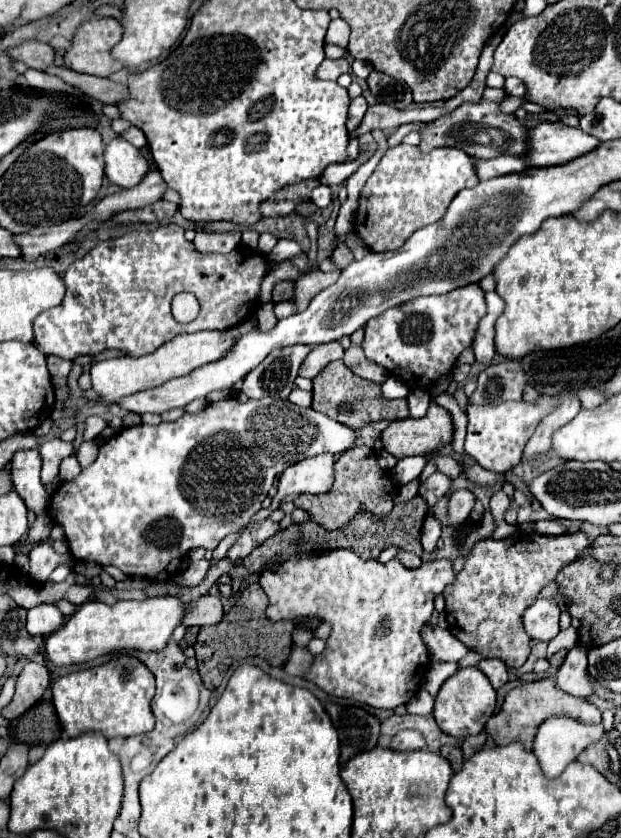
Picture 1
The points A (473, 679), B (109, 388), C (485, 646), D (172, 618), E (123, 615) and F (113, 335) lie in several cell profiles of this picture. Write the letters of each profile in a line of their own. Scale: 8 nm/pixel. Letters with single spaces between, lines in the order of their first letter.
A
B
C
D E
F

